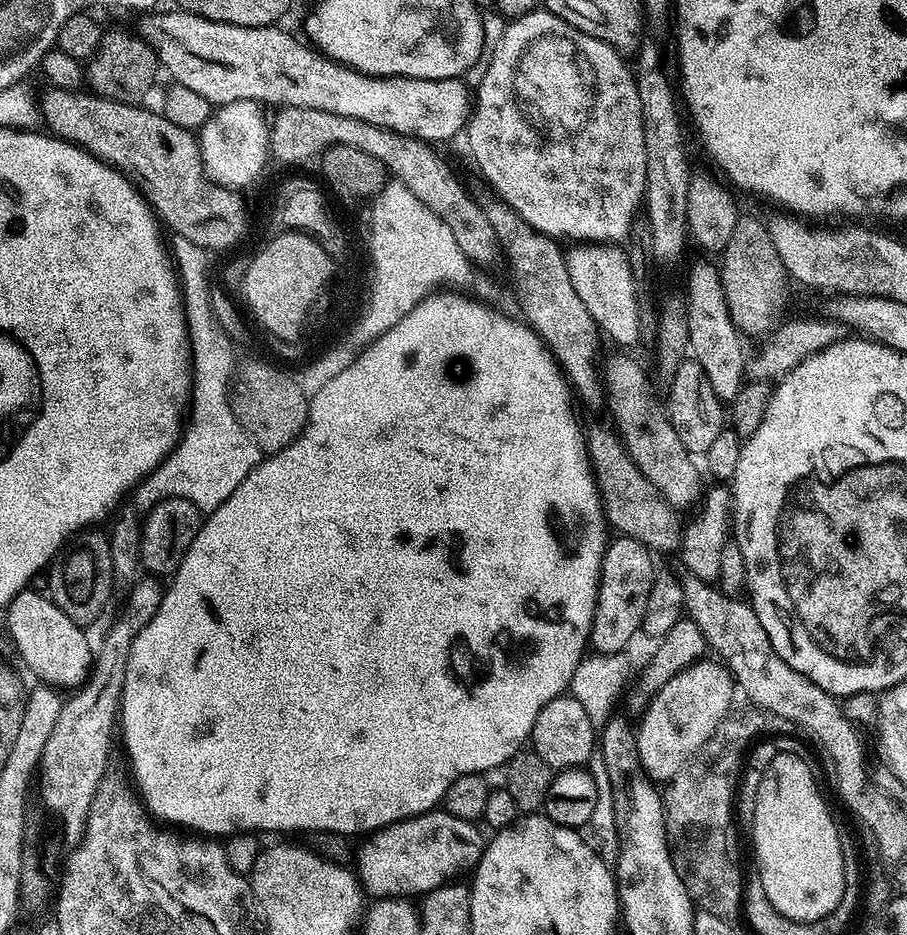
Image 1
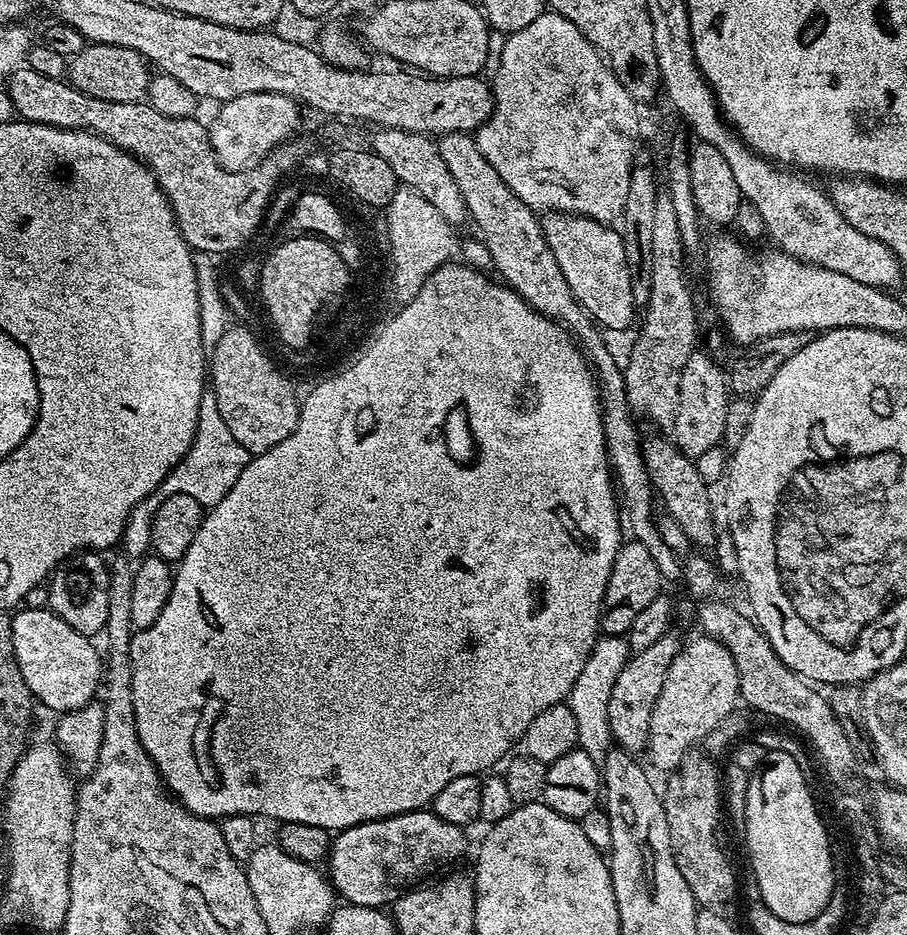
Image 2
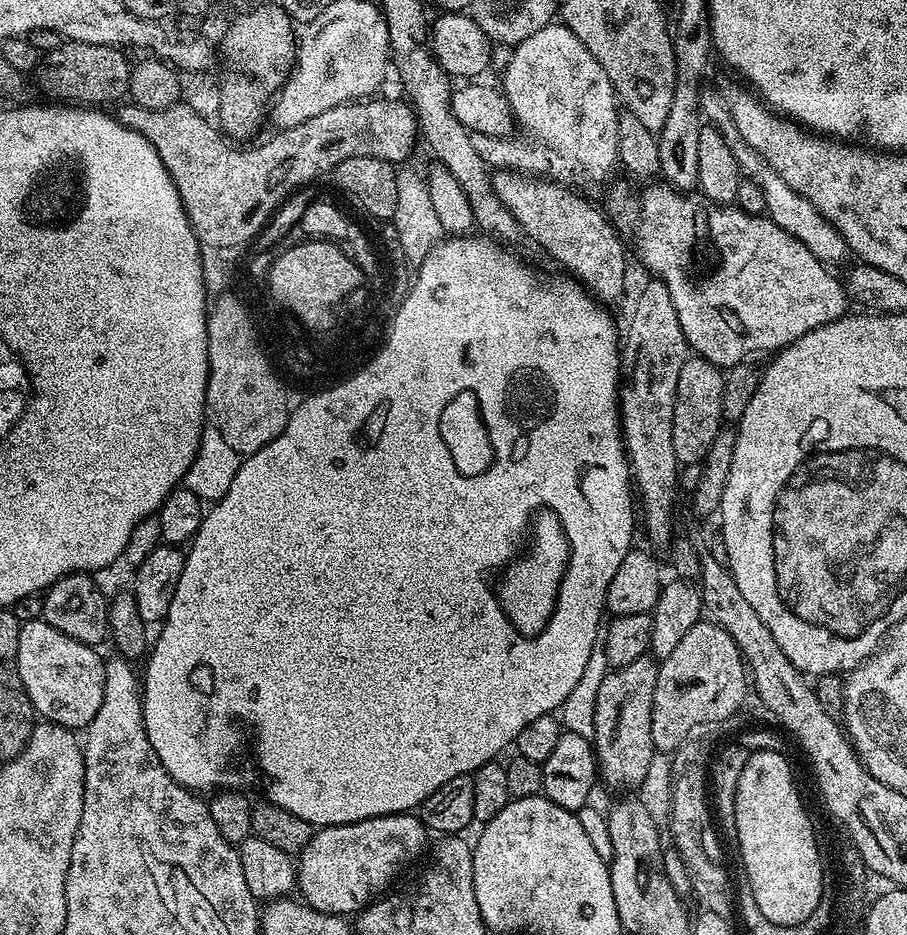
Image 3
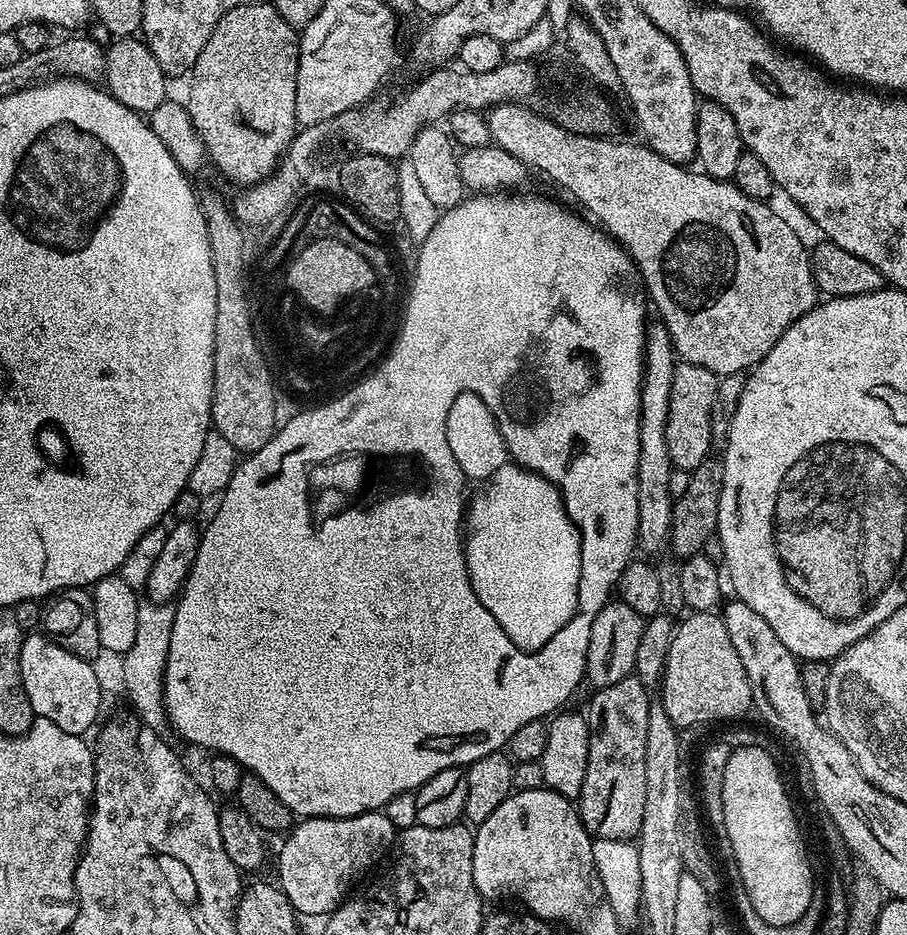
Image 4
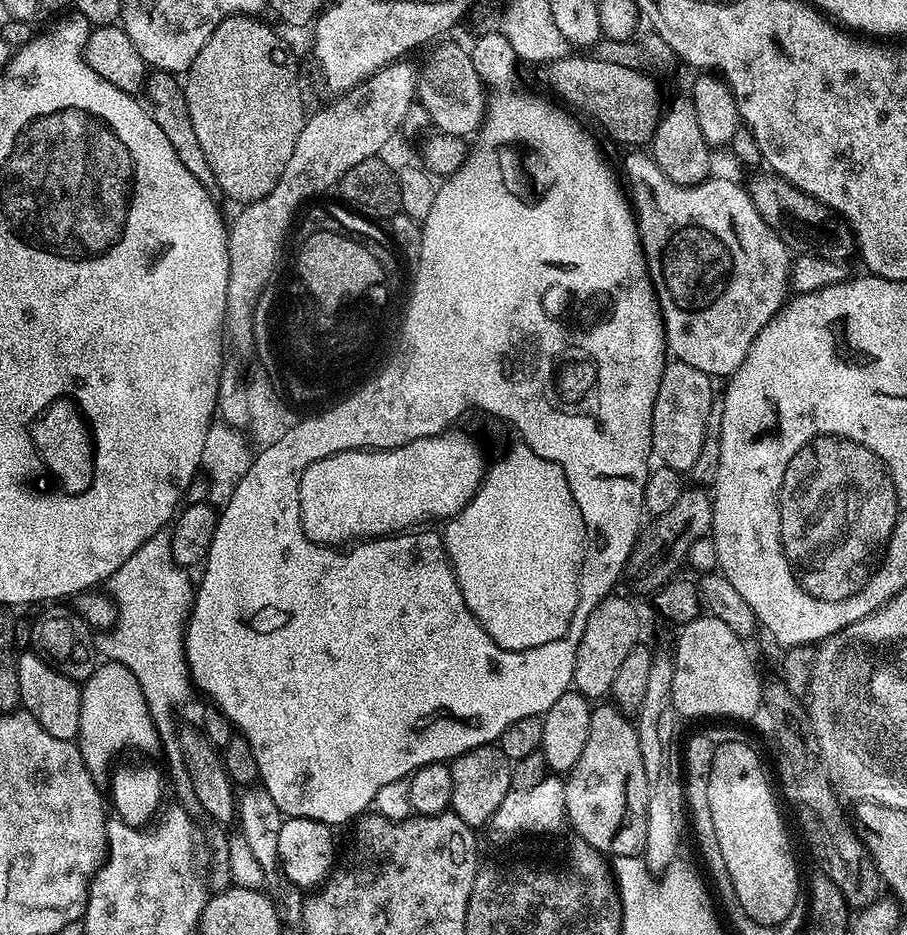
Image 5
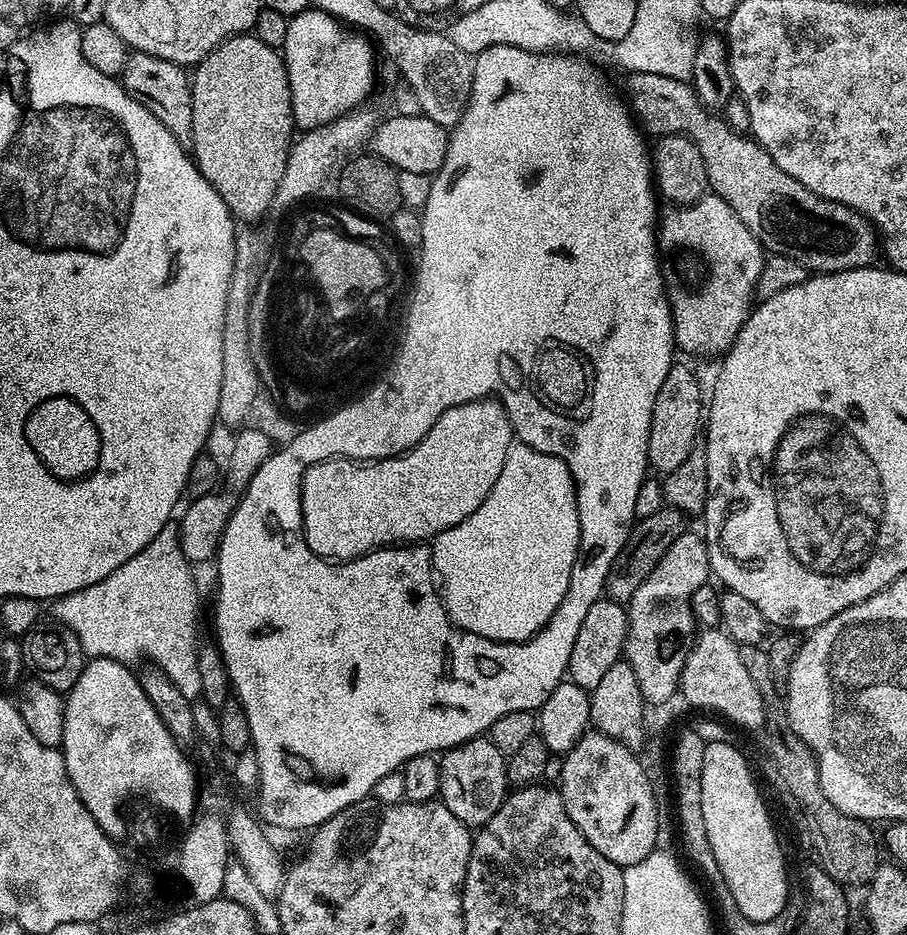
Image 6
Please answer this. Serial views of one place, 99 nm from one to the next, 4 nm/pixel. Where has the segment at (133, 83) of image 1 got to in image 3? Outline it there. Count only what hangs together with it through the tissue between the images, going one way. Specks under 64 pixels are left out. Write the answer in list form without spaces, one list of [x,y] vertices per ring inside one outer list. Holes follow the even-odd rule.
[[[77,40],[61,43],[58,50],[43,53],[42,63],[34,73],[35,87],[39,91],[41,88],[48,95],[45,97],[55,98],[60,102],[75,102],[80,106],[108,106],[104,104],[112,104],[120,99],[123,101],[128,96],[133,65],[128,64],[127,58],[120,52],[123,51],[111,44],[87,44]]]

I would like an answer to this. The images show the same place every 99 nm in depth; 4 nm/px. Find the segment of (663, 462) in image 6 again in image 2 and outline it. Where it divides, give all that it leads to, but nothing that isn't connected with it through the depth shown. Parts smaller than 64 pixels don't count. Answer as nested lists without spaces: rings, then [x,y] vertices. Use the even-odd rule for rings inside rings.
[[[703,350],[692,352],[690,358],[686,358],[686,366],[682,366],[676,421],[670,429],[671,435],[676,435],[672,435],[676,447],[691,458],[717,447],[724,438],[729,399],[730,385],[725,369],[720,369]]]

